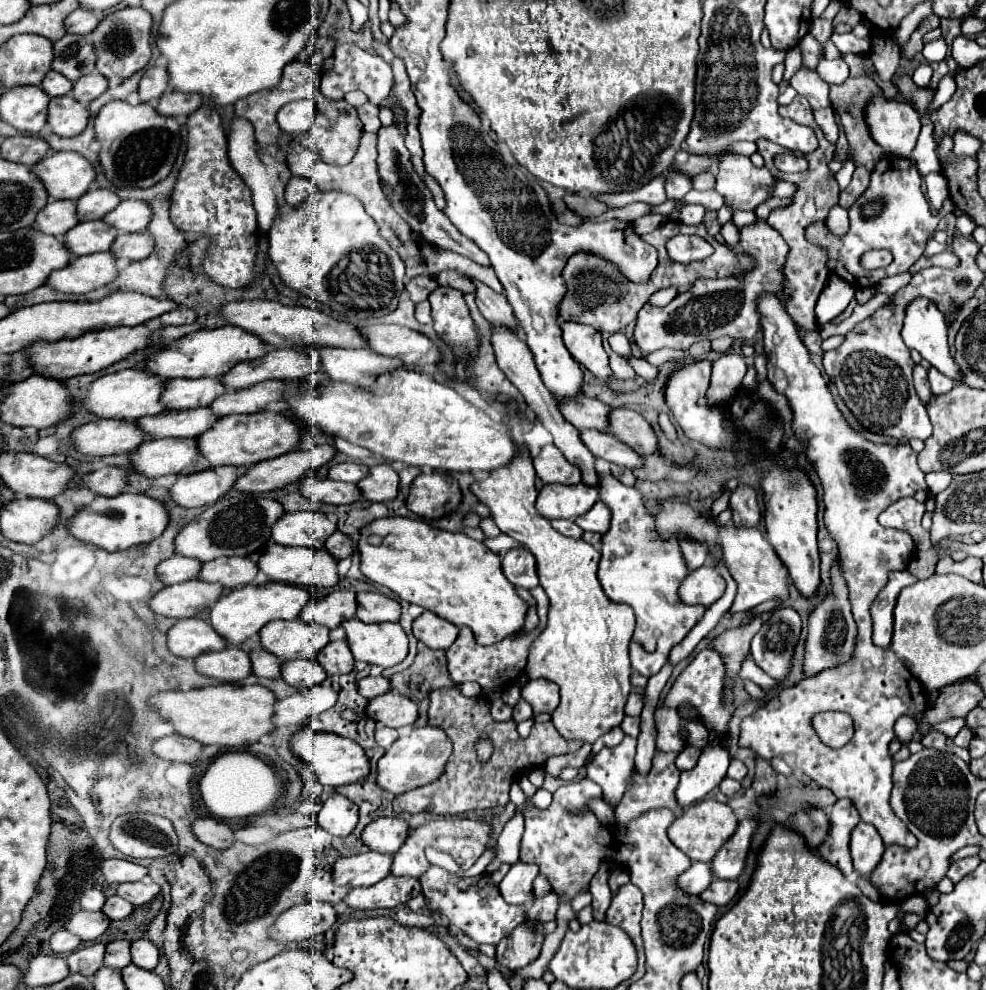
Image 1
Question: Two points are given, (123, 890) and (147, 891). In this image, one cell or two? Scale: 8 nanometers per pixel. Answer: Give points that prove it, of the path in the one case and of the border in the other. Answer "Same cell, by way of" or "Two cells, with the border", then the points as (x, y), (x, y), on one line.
Same cell, by way of (135, 889)

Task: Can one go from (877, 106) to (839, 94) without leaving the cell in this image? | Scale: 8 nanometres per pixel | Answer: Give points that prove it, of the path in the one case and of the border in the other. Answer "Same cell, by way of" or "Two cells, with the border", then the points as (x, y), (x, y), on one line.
Two cells, with the border (881, 92), (872, 95), (872, 98), (867, 102), (867, 105), (864, 108), (864, 118), (866, 120), (871, 138), (882, 149), (884, 149), (885, 154)

